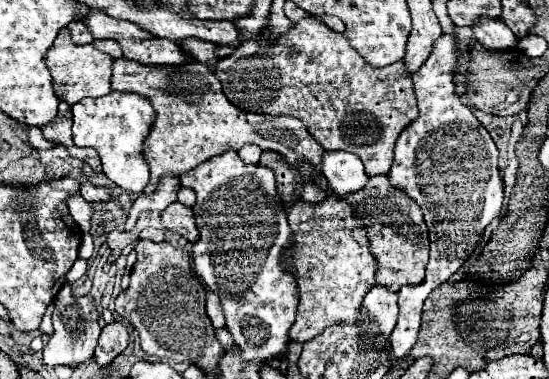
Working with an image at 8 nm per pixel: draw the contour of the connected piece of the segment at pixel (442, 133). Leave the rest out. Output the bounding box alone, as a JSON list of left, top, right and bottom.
[388,34,504,358]

